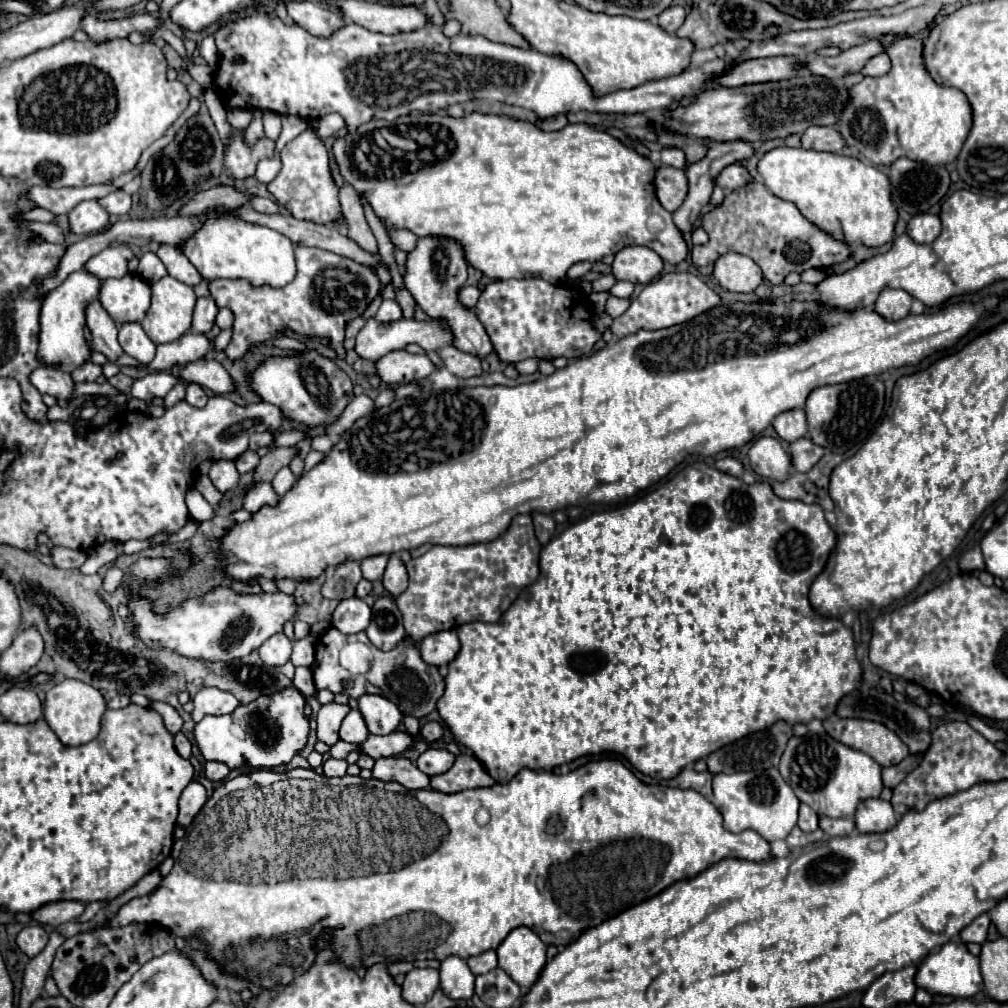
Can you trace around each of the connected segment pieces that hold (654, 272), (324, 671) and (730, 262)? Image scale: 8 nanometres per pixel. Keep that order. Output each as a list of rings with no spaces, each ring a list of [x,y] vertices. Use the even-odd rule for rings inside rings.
[[[625,246],[615,254],[613,276],[633,284],[649,284],[663,272],[663,260],[647,246]]]
[[[333,626],[317,638],[311,674],[317,690],[325,688],[333,694],[345,694],[347,698],[355,700],[363,694],[379,694],[395,702],[403,714],[415,718],[423,718],[435,710],[435,704],[445,690],[439,668],[423,662],[417,644],[409,636],[405,636],[393,650],[383,652],[371,644],[365,632],[347,636]]]
[[[727,252],[715,260],[713,276],[719,286],[729,292],[753,292],[761,282],[761,268],[747,256],[737,252]]]

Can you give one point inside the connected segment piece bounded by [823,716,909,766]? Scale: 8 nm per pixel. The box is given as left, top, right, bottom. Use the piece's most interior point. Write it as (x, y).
(885, 747)

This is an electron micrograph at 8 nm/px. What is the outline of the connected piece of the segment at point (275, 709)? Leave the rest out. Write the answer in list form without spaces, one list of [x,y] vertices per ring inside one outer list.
[[[285,688],[275,696],[259,696],[251,704],[239,706],[229,716],[205,716],[195,724],[193,736],[205,760],[223,762],[229,768],[249,764],[253,768],[273,768],[289,764],[289,760],[305,746],[309,734],[309,718],[303,714],[305,698],[295,688]]]

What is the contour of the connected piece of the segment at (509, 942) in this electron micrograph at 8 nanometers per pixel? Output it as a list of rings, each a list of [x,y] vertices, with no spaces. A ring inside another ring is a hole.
[[[515,928],[497,948],[499,968],[505,970],[523,990],[529,990],[541,976],[547,962],[547,946],[527,928]]]

